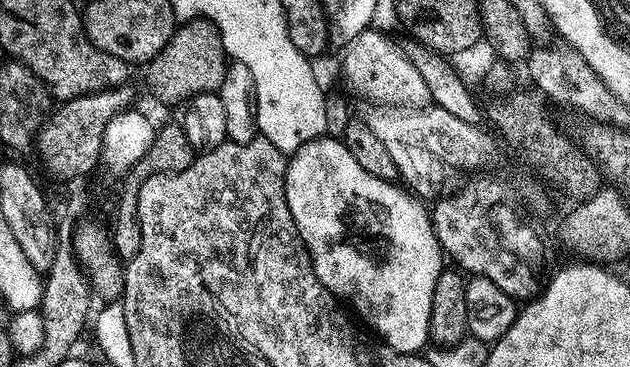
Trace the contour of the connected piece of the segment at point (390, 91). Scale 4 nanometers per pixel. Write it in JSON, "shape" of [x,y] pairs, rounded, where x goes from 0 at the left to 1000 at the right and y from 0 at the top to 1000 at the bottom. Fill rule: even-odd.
{"shape":[[[587,79],[570,90],[570,101],[563,101],[563,112],[557,112],[544,131],[541,161],[541,193],[548,202],[548,226],[568,259],[573,270],[592,281],[586,286],[603,286],[611,297],[675,297],[683,289],[678,229],[665,204],[665,196],[652,166],[644,142],[635,128],[630,131],[614,98],[605,84]]]}

